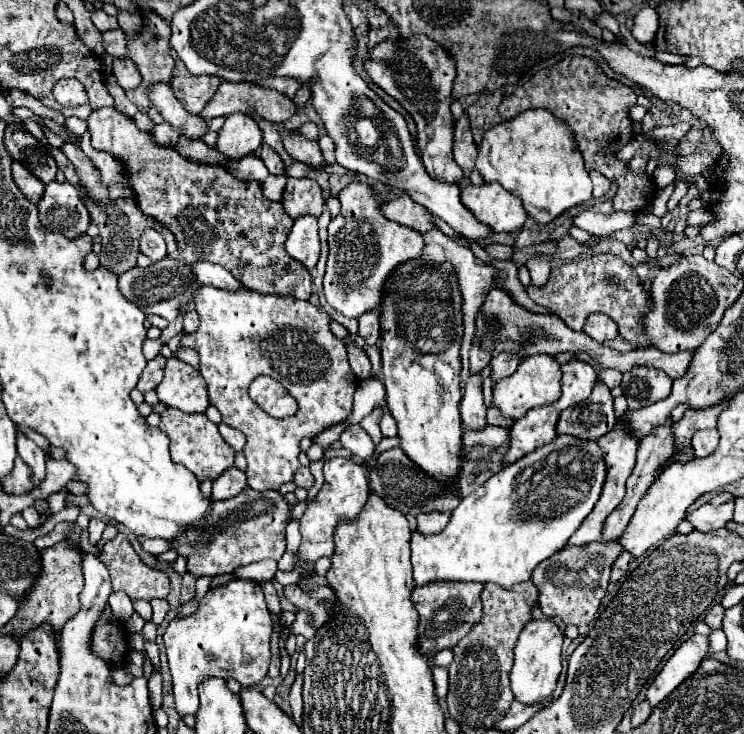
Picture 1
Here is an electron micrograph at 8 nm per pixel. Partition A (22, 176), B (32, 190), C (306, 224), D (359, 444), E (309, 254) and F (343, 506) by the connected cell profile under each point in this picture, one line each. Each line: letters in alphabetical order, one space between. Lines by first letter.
A B
C E
D
F

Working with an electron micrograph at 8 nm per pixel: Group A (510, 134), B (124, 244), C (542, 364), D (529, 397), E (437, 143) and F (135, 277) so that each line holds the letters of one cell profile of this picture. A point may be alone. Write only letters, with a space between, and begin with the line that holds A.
A
B
C D
E
F

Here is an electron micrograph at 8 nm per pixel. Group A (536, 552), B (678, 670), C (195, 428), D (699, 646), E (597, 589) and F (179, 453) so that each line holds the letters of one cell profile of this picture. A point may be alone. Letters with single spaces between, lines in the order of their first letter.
A
B D
C F
E

